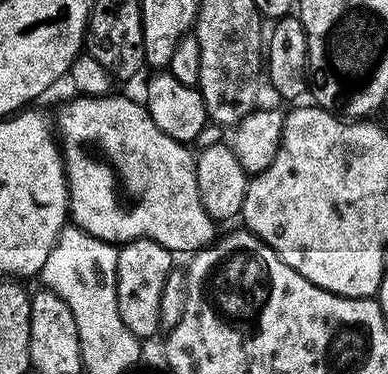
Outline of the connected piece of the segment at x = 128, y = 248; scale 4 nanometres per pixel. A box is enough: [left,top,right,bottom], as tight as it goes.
[117,237,174,339]

